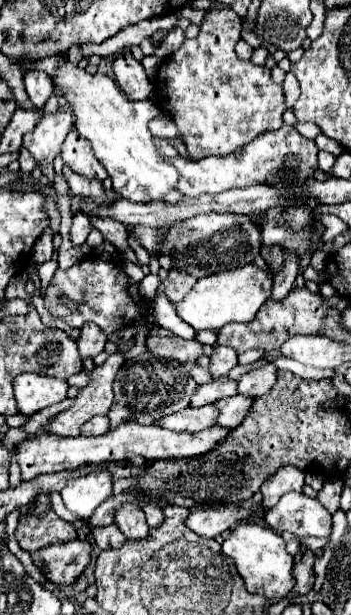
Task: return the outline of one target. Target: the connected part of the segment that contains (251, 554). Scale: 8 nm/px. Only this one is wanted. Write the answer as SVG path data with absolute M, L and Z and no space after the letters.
M240 523L222 543L222 551L234 561L250 593L262 595L266 599L284 599L292 591L294 557L286 551L286 541L282 539L282 535L274 533L270 527L262 527L256 523Z

